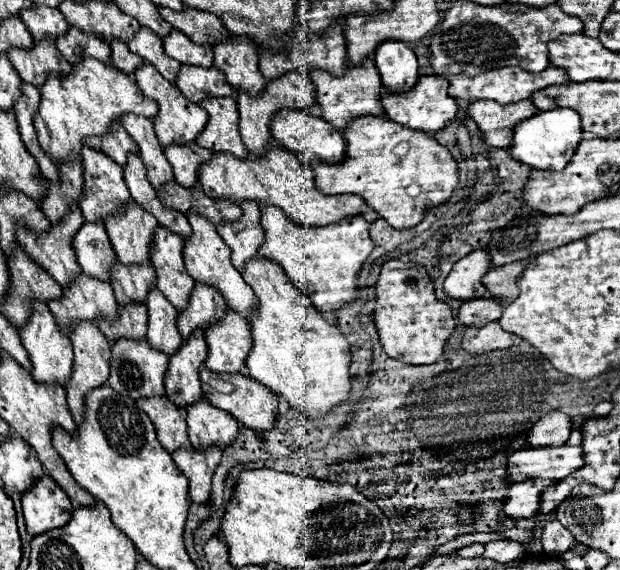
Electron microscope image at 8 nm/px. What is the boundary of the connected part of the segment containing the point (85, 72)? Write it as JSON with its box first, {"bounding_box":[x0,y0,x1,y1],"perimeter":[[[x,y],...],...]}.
{"bounding_box":[34,58,158,162],"perimeter":[[[84,58],[72,66],[68,76],[48,76],[40,86],[40,106],[34,116],[34,126],[42,148],[46,148],[54,162],[62,162],[80,158],[82,138],[106,134],[110,124],[118,122],[126,112],[154,118],[158,104],[148,100],[130,76],[116,72],[110,64]]]}

